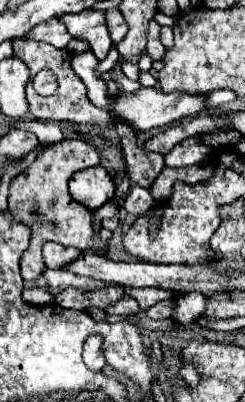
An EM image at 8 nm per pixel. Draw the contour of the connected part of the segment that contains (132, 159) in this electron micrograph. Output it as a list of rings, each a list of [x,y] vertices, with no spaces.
[[[116,120],[114,128],[122,140],[124,158],[128,164],[128,180],[132,180],[132,184],[150,188],[164,168],[164,156],[144,154],[144,150],[136,146],[136,130],[124,120]]]

